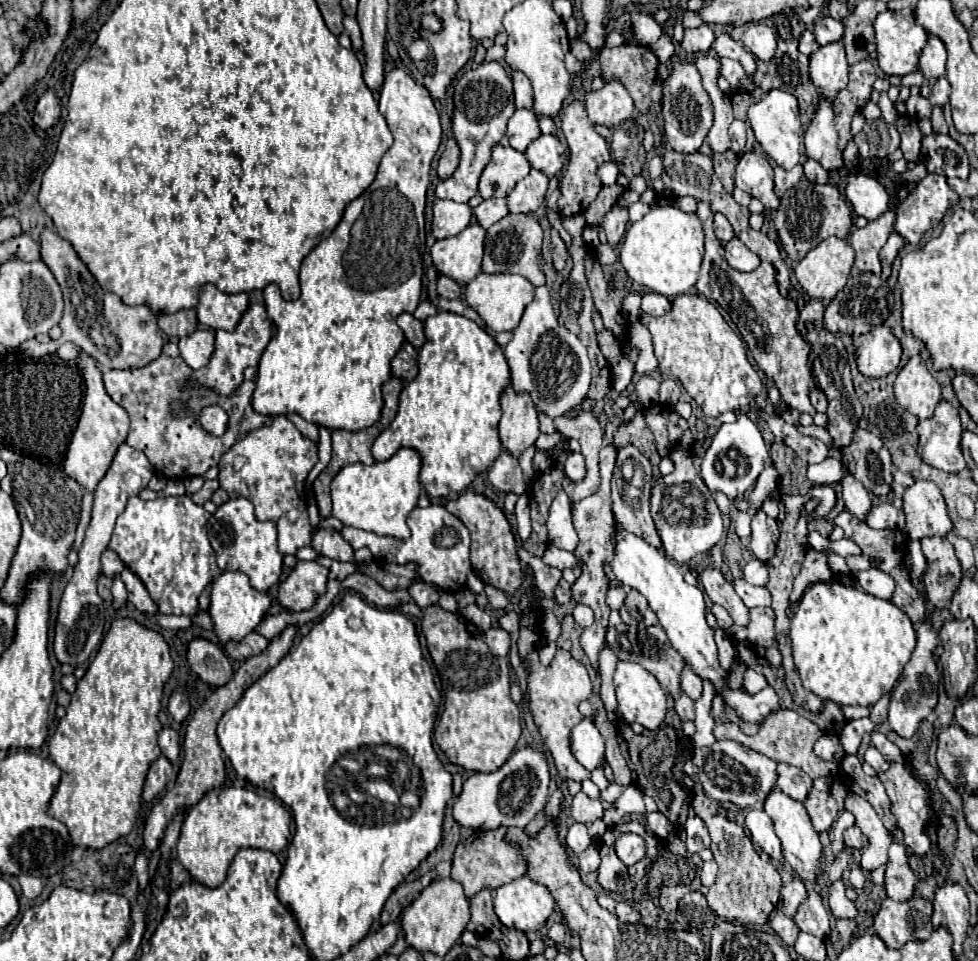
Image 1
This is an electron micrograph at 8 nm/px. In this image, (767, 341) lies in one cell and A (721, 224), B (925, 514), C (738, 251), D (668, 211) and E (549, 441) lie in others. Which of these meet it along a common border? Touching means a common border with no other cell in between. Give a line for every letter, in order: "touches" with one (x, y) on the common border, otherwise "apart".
A: touches (714, 232)
B: apart
C: touches (733, 267)
D: touches (703, 234)
E: apart

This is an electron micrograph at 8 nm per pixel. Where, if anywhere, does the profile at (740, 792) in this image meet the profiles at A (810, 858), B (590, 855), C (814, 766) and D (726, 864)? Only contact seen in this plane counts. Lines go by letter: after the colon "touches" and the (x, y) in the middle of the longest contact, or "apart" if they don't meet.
A: touches (767, 795)
B: apart
C: touches (749, 748)
D: touches (710, 796)

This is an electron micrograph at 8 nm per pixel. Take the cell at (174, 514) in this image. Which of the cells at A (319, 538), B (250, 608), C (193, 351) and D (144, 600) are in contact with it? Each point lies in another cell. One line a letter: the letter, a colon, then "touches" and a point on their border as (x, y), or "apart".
A: apart
B: touches (214, 578)
C: apart
D: touches (144, 585)

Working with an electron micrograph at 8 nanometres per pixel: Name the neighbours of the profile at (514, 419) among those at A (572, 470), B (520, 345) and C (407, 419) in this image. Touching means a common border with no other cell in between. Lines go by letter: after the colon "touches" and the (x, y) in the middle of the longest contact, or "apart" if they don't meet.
A: apart
B: touches (528, 395)
C: touches (501, 417)

